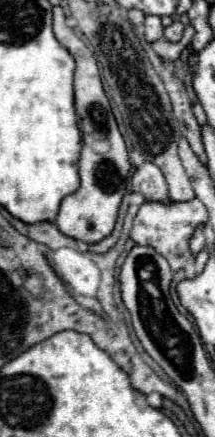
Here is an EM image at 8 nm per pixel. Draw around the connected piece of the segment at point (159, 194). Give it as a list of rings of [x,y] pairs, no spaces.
[[[143,162],[131,176],[131,190],[145,196],[145,200],[169,202],[167,182],[153,162]]]

